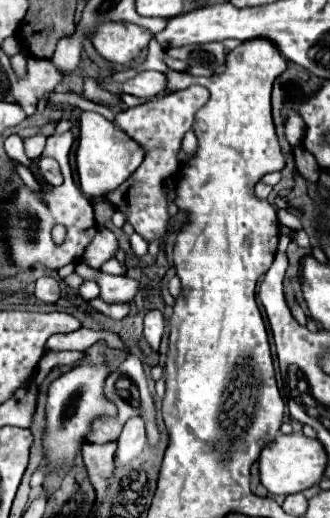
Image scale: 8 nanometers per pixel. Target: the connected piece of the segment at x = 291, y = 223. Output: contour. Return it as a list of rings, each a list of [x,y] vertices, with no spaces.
[[[286,209],[277,210],[277,218],[280,224],[280,216],[283,216],[284,224],[291,229],[301,229],[302,224],[298,216],[289,212]]]

